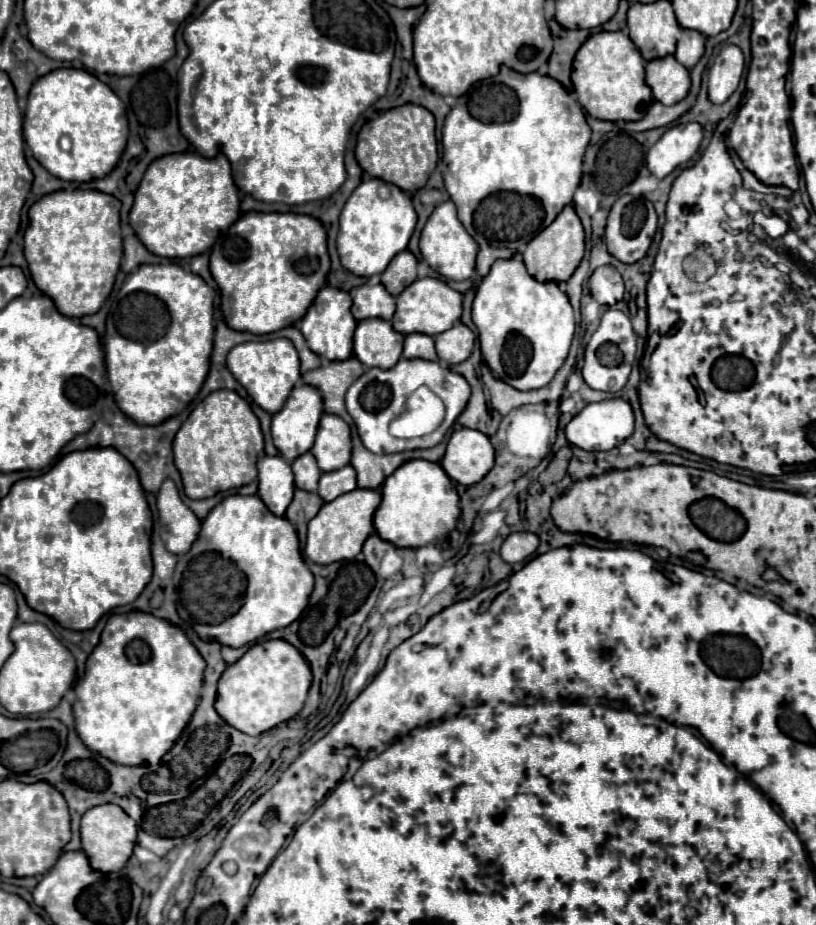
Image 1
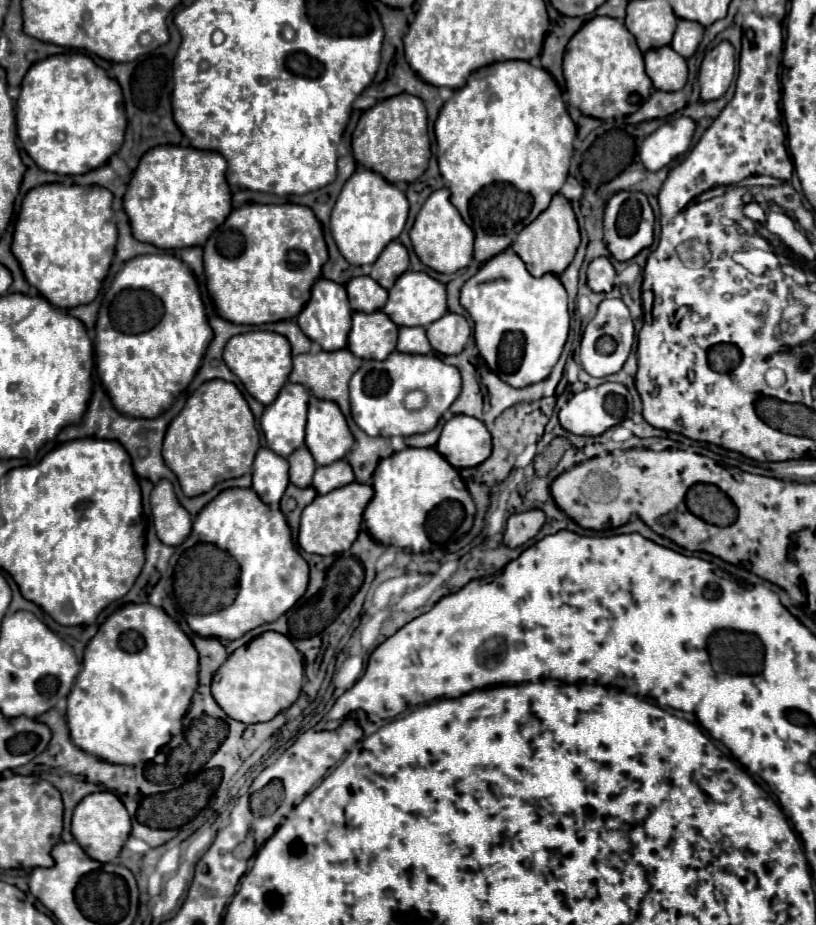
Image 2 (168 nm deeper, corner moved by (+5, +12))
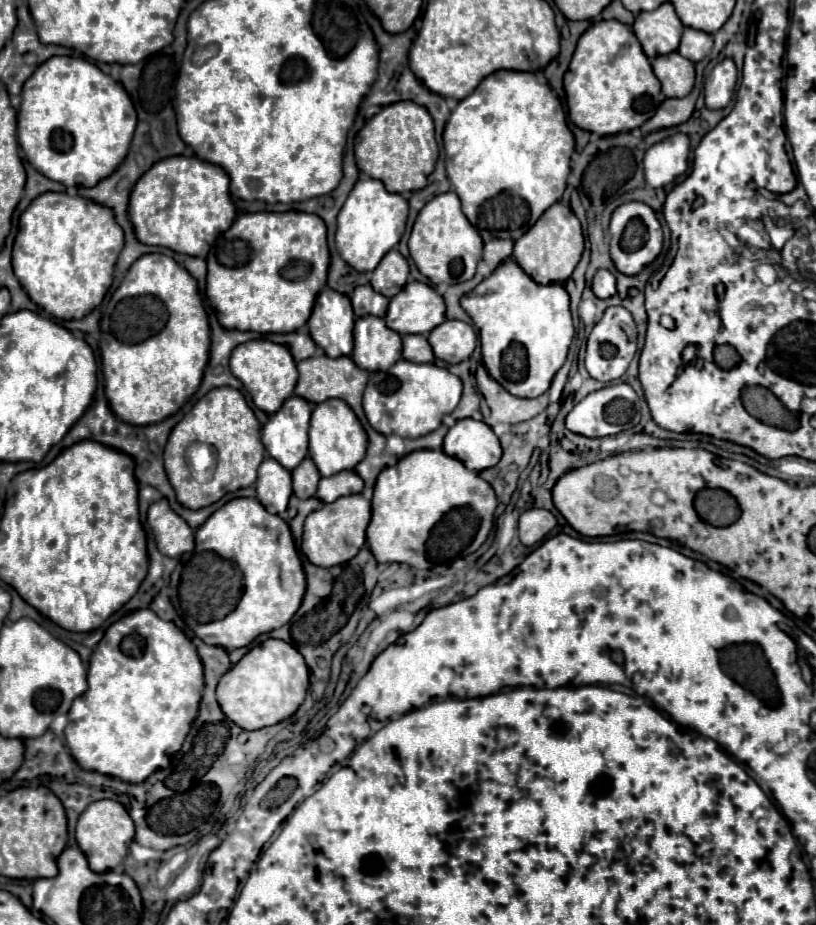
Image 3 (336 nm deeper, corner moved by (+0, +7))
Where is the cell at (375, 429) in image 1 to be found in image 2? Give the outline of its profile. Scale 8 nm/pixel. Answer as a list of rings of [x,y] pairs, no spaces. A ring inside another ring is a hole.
[[[394,351],[384,361],[362,361],[360,369],[350,381],[350,405],[352,419],[370,437],[394,437],[416,435],[436,427],[442,413],[454,403],[460,393],[460,373],[456,367],[446,365],[436,355],[408,355]],[[410,391],[422,391],[426,403],[422,409],[406,409],[404,397]]]

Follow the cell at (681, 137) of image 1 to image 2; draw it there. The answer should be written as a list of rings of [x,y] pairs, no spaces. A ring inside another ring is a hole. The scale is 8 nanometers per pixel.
[[[676,117],[648,135],[640,147],[640,159],[648,171],[660,171],[676,157],[688,151],[694,135],[694,121],[690,117]]]

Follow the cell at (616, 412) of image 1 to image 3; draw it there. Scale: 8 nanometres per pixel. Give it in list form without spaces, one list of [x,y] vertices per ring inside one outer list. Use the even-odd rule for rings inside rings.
[[[621,382],[621,384],[613,384],[613,386],[605,386],[597,392],[591,392],[589,396],[585,396],[569,414],[567,414],[567,428],[575,434],[587,436],[587,438],[603,438],[603,436],[613,436],[619,434],[627,428],[633,428],[639,424],[639,398],[635,394],[635,390]]]

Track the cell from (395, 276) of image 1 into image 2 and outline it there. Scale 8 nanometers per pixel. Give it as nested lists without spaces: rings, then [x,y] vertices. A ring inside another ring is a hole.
[[[392,241],[386,245],[384,253],[380,253],[376,263],[372,265],[370,277],[384,289],[390,289],[396,283],[396,279],[404,271],[408,271],[408,265],[410,261],[408,261],[406,247],[400,241]]]

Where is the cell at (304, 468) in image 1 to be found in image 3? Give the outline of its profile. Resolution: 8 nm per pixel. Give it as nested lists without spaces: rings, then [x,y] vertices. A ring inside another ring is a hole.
[[[307,456],[293,472],[293,492],[299,498],[311,498],[317,492],[317,482],[321,480],[321,474],[313,460]]]

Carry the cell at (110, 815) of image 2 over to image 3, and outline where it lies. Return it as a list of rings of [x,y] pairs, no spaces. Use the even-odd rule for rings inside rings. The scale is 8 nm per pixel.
[[[97,800],[89,804],[85,812],[79,816],[77,830],[75,830],[77,844],[87,856],[93,872],[105,872],[119,866],[127,856],[133,836],[135,836],[135,828],[133,828],[133,820],[129,818],[129,812],[115,800]]]

